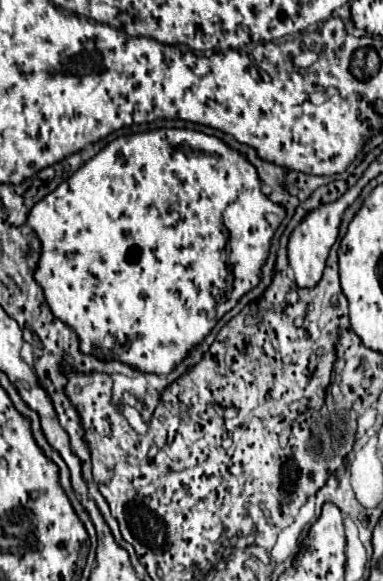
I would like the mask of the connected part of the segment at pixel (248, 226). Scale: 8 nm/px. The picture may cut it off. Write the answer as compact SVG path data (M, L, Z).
M158 129L118 137L108 143L96 157L84 163L72 177L62 181L54 193L46 195L30 211L28 225L38 233L42 241L42 255L38 263L38 273L34 273L34 277L42 285L44 297L52 313L58 319L66 321L66 325L70 325L78 333L84 353L94 353L102 359L120 359L144 373L166 375L186 357L186 353L194 345L198 345L210 333L210 329L220 319L220 313L224 315L226 311L230 311L246 291L258 285L260 269L268 257L272 235L282 223L284 215L286 211L282 211L280 205L262 195L260 179L254 165L250 165L244 155L230 149L218 137L190 129Z

